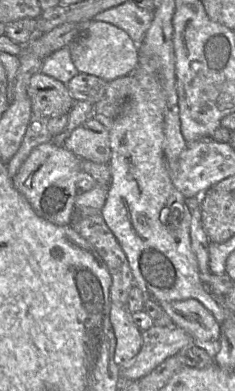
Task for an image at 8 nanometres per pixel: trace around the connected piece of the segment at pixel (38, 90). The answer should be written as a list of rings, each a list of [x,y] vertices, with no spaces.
[[[40,71],[31,77],[27,94],[31,103],[31,114],[46,118],[69,113],[75,102],[67,85]]]

